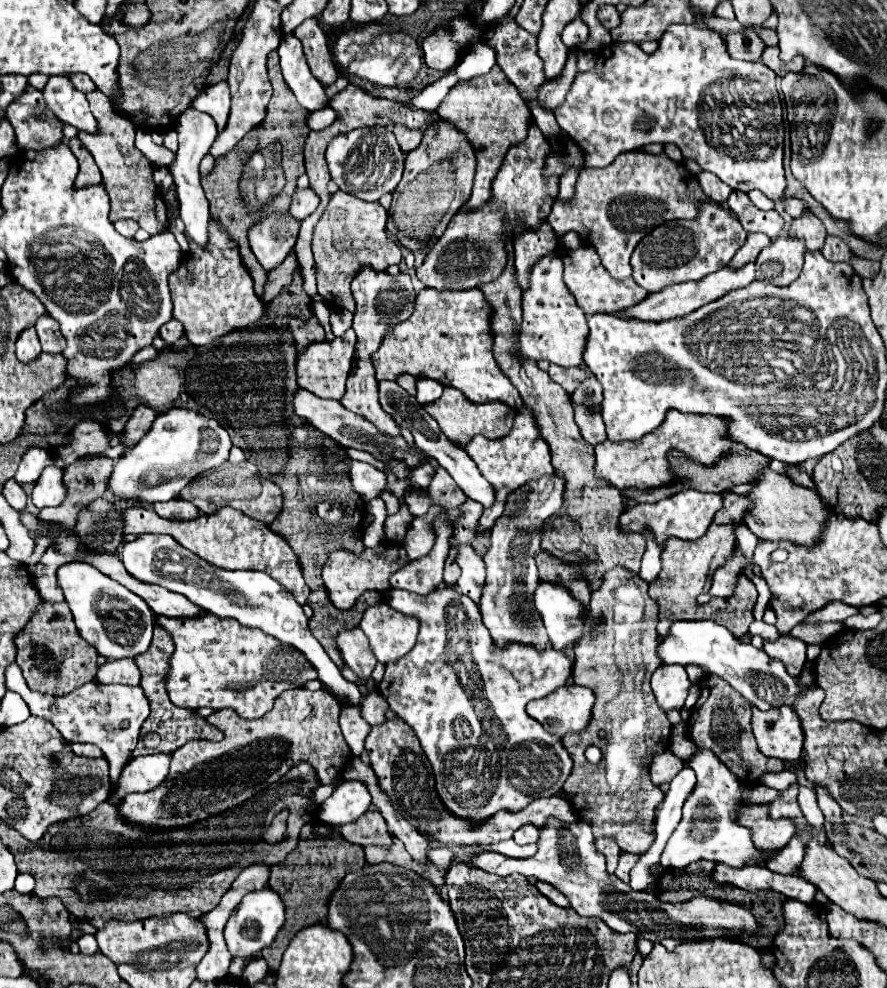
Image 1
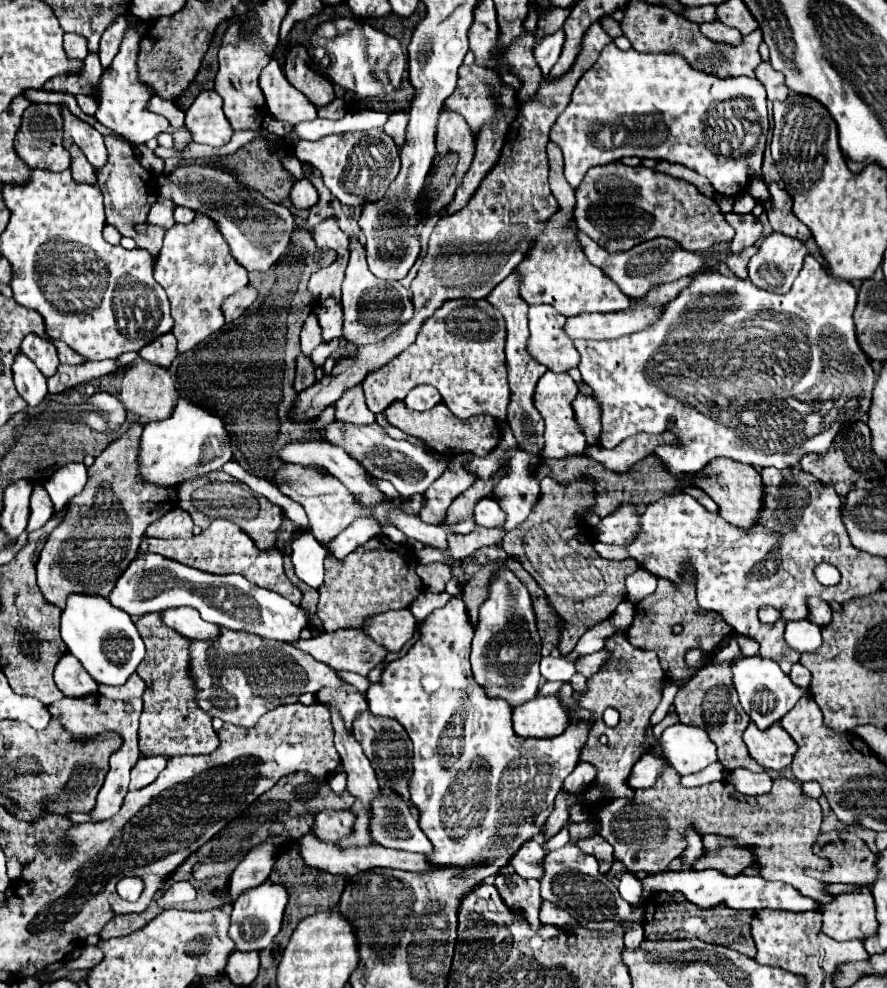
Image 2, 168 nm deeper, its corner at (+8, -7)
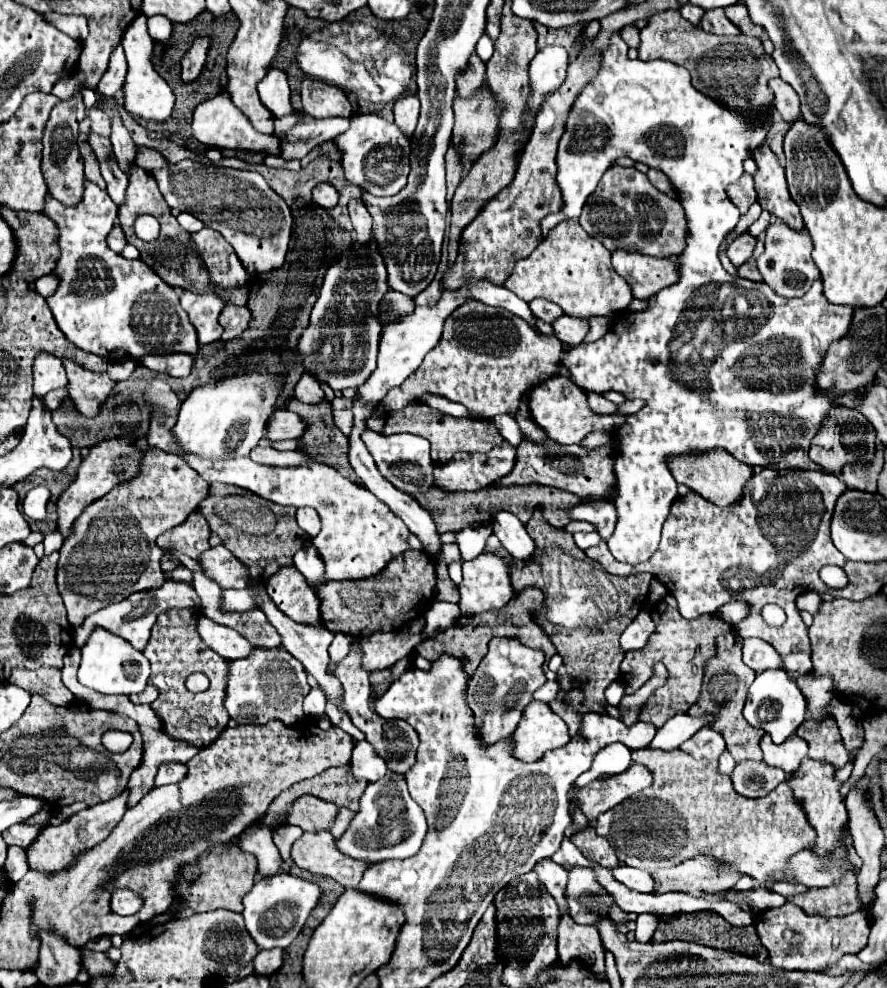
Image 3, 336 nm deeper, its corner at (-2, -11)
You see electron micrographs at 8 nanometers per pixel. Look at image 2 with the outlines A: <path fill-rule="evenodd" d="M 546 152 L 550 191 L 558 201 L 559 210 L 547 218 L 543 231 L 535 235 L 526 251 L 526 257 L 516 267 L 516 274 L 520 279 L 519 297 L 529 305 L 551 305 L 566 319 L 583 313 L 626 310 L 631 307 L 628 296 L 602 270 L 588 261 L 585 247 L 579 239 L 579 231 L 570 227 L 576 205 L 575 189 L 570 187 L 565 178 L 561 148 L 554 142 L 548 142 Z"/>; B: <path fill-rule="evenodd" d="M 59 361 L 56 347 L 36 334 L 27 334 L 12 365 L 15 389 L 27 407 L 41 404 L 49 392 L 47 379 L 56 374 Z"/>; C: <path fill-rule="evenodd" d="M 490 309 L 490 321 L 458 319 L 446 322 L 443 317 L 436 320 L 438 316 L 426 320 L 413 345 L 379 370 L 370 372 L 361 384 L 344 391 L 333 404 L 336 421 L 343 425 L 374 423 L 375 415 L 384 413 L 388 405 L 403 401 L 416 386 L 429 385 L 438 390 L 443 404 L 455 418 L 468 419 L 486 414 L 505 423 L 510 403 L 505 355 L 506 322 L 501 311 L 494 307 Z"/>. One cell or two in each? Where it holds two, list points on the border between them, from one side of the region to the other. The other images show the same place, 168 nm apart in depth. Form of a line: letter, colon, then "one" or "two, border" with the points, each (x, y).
A: one
B: two, border (19, 353), (23, 353), (47, 378)
C: two, border (362, 383), (361, 388), (367, 407), (374, 415)

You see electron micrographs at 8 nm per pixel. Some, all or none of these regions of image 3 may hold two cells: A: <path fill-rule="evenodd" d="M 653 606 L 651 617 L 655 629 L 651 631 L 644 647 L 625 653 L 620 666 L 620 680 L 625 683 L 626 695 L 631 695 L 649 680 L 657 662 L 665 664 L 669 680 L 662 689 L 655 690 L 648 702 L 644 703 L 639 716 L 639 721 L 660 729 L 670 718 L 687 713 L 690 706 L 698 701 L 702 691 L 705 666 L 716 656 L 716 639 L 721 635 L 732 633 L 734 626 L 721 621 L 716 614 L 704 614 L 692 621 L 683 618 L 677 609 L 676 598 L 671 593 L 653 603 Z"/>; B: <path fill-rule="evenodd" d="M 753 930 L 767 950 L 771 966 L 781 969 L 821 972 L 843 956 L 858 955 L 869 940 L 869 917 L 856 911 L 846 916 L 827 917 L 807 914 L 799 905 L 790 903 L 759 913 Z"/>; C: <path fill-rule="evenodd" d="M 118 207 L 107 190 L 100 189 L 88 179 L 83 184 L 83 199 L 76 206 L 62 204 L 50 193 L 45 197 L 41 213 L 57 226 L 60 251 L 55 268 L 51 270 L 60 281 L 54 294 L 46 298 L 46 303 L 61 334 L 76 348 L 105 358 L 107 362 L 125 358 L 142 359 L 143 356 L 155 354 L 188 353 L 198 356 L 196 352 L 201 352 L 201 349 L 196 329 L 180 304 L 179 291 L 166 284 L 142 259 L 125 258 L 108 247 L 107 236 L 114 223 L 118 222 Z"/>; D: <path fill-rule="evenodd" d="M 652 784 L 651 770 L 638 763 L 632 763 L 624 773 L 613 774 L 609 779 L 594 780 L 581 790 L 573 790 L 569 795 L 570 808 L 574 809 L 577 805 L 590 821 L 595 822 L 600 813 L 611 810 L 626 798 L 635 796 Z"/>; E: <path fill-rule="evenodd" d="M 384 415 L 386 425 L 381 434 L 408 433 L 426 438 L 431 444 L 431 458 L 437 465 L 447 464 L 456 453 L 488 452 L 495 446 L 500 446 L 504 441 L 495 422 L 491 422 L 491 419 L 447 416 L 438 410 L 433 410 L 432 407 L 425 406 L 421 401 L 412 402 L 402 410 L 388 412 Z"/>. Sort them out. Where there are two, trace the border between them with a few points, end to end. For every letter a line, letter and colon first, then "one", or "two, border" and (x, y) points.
A: one
B: one
C: one
D: one
E: one

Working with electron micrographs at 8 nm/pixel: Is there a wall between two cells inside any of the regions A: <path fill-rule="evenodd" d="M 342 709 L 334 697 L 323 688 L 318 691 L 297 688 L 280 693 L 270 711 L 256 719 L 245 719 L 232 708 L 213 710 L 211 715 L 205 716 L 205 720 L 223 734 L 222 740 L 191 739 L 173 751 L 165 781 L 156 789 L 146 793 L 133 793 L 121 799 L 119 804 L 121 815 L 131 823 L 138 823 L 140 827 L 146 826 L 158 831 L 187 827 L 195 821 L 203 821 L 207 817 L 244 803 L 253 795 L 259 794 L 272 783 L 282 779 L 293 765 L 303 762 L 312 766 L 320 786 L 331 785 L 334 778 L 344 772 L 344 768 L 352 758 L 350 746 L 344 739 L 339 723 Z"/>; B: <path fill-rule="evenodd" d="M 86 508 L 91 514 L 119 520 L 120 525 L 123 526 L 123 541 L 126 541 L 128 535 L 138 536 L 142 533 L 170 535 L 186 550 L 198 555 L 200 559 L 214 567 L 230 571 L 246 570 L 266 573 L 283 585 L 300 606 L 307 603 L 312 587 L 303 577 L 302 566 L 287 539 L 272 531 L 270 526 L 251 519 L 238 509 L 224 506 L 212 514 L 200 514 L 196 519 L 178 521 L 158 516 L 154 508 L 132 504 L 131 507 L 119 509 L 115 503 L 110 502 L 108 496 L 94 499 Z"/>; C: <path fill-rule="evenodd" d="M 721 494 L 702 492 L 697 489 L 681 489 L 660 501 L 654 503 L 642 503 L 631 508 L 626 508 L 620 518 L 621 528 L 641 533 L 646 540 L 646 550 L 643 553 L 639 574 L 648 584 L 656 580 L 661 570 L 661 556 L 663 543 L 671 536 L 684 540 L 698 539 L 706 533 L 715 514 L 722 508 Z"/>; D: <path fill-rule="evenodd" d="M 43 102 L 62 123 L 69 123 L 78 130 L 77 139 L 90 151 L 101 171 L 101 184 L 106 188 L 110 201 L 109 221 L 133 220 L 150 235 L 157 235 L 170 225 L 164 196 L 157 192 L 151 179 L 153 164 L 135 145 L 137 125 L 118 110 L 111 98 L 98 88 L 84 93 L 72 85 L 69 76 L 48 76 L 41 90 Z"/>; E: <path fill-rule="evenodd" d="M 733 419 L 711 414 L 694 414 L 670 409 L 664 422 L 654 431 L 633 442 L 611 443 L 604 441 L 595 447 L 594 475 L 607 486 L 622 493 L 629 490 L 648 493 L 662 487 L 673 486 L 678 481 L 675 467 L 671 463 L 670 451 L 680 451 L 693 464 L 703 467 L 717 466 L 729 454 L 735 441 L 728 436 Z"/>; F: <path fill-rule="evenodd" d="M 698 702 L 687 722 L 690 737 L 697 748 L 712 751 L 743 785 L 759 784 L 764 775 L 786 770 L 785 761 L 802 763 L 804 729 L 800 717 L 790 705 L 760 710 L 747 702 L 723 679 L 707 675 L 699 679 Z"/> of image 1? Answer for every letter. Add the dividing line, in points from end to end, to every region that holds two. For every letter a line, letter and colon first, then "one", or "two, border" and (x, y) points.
A: one
B: one
C: two, border (640, 532), (646, 527), (649, 528), (661, 545)
D: two, border (85, 93), (96, 127), (93, 131), (78, 130)
E: one
F: two, border (752, 705), (749, 725), (757, 748), (767, 756), (781, 758), (784, 761)

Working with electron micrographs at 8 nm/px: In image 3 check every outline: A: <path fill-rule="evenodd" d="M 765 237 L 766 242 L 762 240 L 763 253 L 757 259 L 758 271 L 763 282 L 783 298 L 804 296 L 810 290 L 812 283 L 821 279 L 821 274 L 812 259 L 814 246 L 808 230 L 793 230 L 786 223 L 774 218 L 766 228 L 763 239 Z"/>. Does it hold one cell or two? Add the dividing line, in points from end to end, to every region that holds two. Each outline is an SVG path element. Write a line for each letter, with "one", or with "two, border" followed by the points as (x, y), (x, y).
A: one

